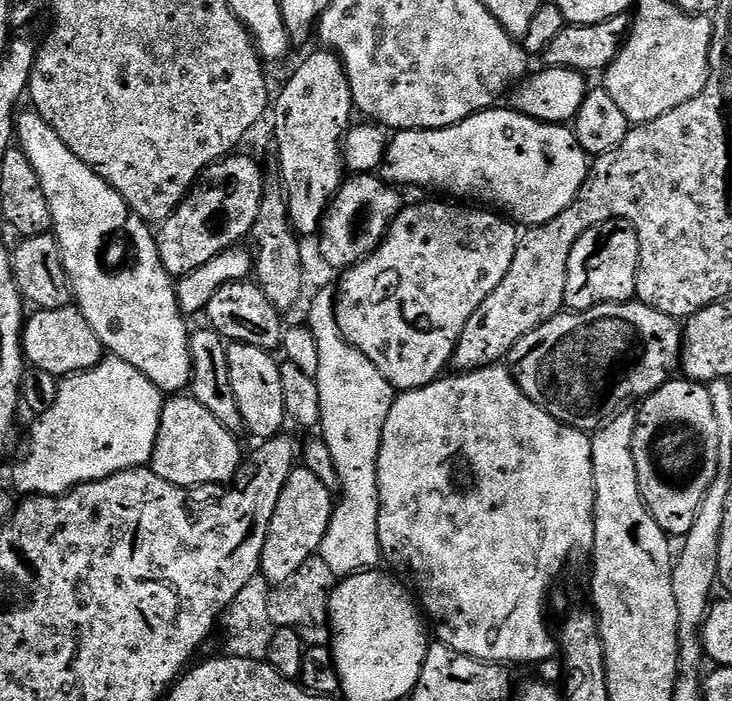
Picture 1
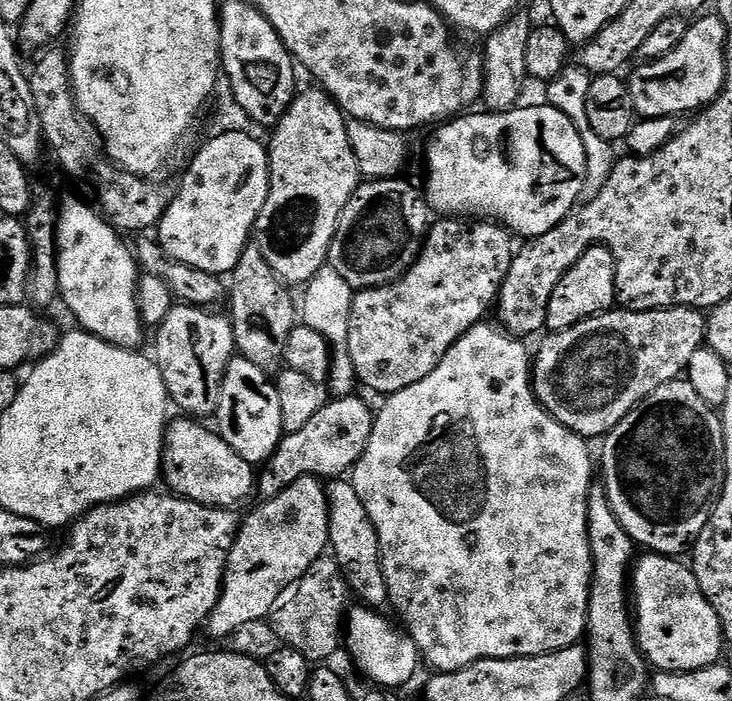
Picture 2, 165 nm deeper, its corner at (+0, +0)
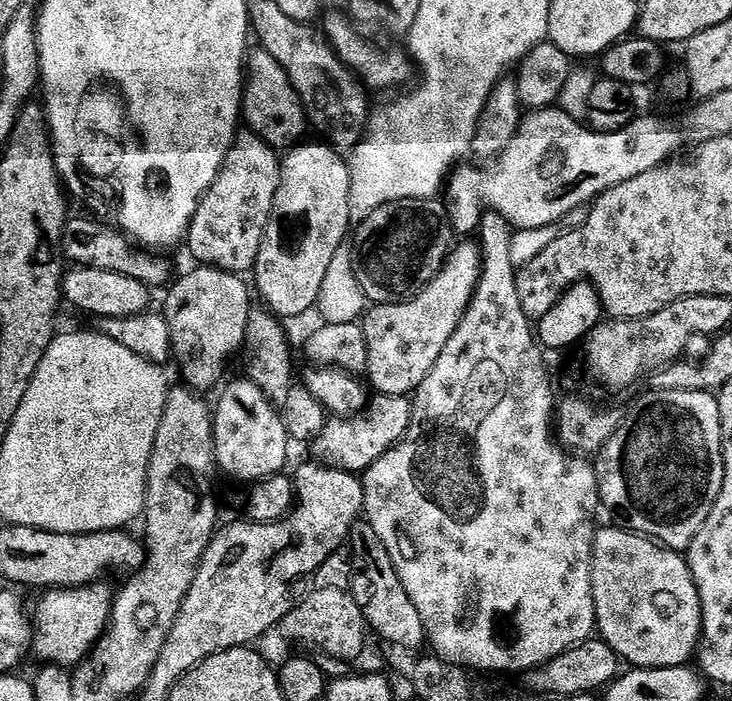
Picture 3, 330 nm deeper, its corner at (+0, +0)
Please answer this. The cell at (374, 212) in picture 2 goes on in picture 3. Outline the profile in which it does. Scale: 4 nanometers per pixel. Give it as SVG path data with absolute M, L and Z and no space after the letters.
M439 199L399 200L378 206L365 220L359 221L360 228L351 237L356 281L372 304L397 304L409 300L436 277L448 261L448 254L454 247L454 229L447 207L439 204Z

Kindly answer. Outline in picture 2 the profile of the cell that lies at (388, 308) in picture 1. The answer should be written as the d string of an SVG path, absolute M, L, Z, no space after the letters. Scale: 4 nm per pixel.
M440 218L437 221L437 224L435 221L429 227L420 249L420 256L412 263L412 268L407 274L395 280L393 284L387 284L381 288L359 289L352 298L348 349L350 358L356 367L356 378L363 387L365 384L370 391L381 392L381 397L384 398L392 396L398 390L406 390L406 386L414 386L414 382L422 382L422 378L426 378L426 374L430 374L430 370L434 370L438 366L438 362L442 362L442 358L446 358L450 346L454 346L454 342L458 342L458 338L462 338L462 334L466 334L475 324L481 323L487 317L484 315L487 314L491 304L493 307L497 303L500 287L504 285L504 279L512 265L514 247L512 248L513 237L510 235L509 229L495 222L485 222L480 218L473 219L471 222L464 218Z

